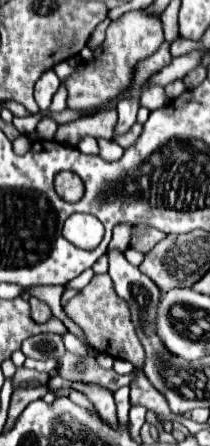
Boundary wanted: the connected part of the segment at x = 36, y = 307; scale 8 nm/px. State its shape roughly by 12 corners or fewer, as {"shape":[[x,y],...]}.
{"shape":[[31,298],[31,318],[43,324],[51,320],[49,306],[41,300]]}

